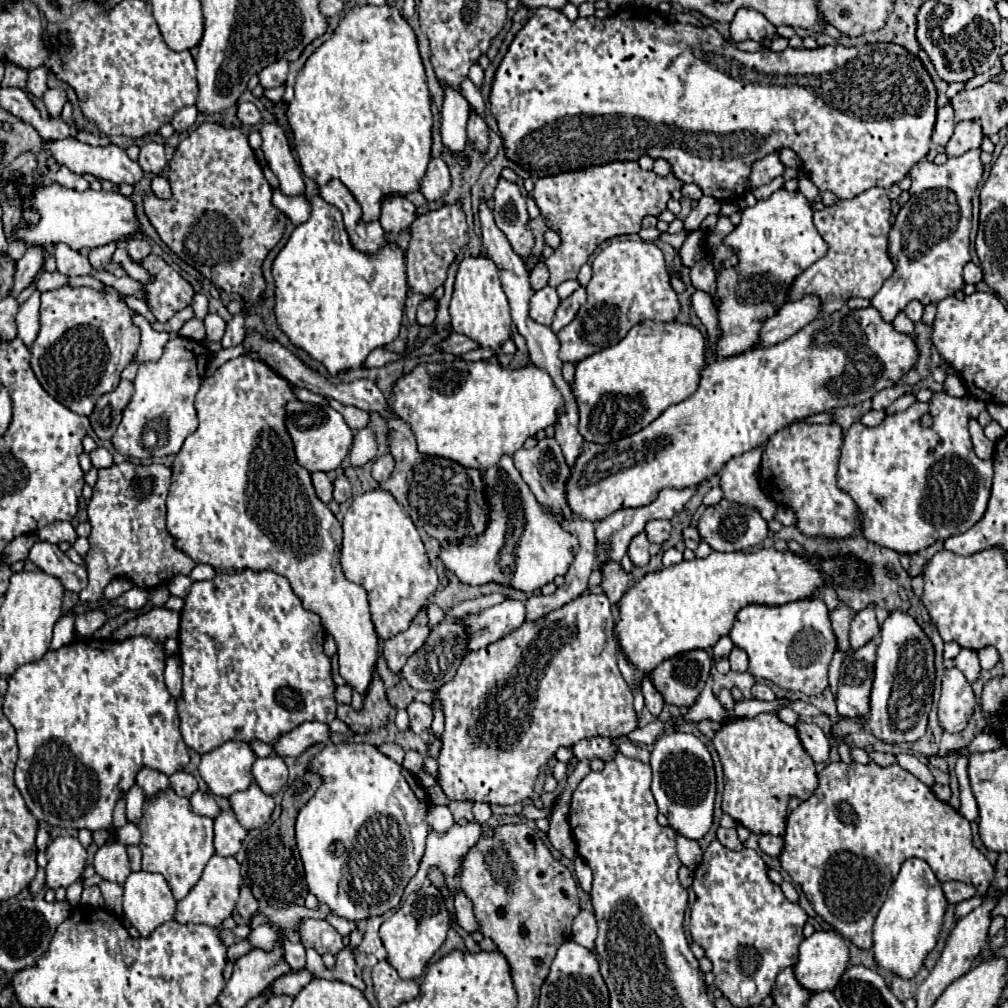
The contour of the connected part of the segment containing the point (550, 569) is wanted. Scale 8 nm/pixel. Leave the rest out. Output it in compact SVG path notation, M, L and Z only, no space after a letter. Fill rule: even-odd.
M502 456L498 464L488 468L484 472L484 484L486 484L486 498L490 502L490 522L484 534L476 538L464 538L462 544L446 544L440 550L440 558L444 566L458 576L460 582L464 584L486 584L486 582L500 582L514 586L526 594L532 594L534 590L540 590L544 584L552 582L558 574L566 574L568 566L572 564L576 552L578 552L578 540L570 532L564 532L556 520L552 520L546 510L538 504L538 500L532 496L528 484L524 484L520 472L514 466L512 456ZM504 556L510 558L510 564L502 564Z

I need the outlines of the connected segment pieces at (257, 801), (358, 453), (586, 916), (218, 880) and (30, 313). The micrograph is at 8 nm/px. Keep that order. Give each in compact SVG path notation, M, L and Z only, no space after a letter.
M254 782L246 790L232 794L228 800L230 800L230 806L232 806L238 822L246 830L258 828L264 822L268 822L270 814L274 810L272 796L264 794Z
M362 428L356 432L354 436L354 444L352 444L352 450L350 450L350 464L352 466L362 466L366 462L370 462L374 456L376 456L376 438L374 438L374 432L370 428Z
M582 910L576 918L574 918L574 926L572 926L572 940L594 950L594 940L596 940L596 932L598 932L598 926L596 926L596 916L594 912L588 912L588 910Z
M214 854L208 860L198 884L178 902L174 920L180 924L220 926L224 918L232 916L232 910L234 910L236 900L238 900L240 884L242 884L242 876L240 876L240 864L236 862L236 858L224 858L224 856Z
M36 290L18 310L16 316L16 328L18 328L18 338L26 346L30 346L36 336L38 336L38 308L40 308L40 292Z

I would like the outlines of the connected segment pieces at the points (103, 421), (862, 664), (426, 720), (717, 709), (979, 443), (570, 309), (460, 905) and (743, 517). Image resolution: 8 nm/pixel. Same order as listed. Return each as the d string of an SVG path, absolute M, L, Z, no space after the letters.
M122 380L112 392L100 396L94 412L90 414L90 424L92 424L92 430L98 434L98 438L102 438L102 440L112 438L112 434L116 432L116 428L122 420L122 412L126 408L128 400L132 398L132 392L134 392L132 382Z
M870 640L866 646L844 656L840 668L838 688L838 712L844 718L866 718L870 712L870 690L874 680L874 658L876 642Z
M412 702L408 706L408 714L410 714L410 730L416 734L428 730L432 724L432 718L434 718L432 708L424 702Z
M710 674L704 686L704 692L702 692L700 698L696 700L696 704L690 706L688 714L682 716L682 718L678 718L676 724L700 722L700 720L704 720L704 718L708 718L708 720L716 720L716 722L726 722L728 714L726 714L726 710L722 708L722 704L718 702L718 698L712 696L712 685L713 679Z
M976 420L970 422L970 436L972 436L972 442L974 442L976 456L980 456L982 460L986 460L986 458L990 460L992 454L994 454L994 444L984 436L982 426L980 426Z
M580 286L572 296L568 296L566 300L560 302L560 306L556 308L556 316L552 320L552 330L560 332L566 324L570 324L578 312L578 308L586 302L586 288Z
M458 892L454 896L454 908L456 908L456 920L458 924L468 932L476 932L478 930L478 922L474 918L474 912L472 912L472 902L468 900L468 896L464 892Z
M724 498L716 506L708 506L702 512L702 516L698 520L698 534L712 550L734 552L734 550L746 550L750 546L760 544L766 538L766 534L768 534L768 524L760 516L758 510L748 508L748 506L740 506L740 504L734 504L734 502L728 502Z

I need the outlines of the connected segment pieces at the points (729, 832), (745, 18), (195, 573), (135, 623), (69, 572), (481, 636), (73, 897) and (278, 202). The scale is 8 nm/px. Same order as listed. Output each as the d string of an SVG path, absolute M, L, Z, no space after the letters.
M718 828L718 840L722 846L730 848L730 850L742 850L744 844L738 840L738 834L734 828Z
M740 8L730 22L730 36L734 42L764 40L776 34L776 26L754 8Z
M196 564L196 568L192 570L190 578L192 578L194 582L200 582L200 580L210 580L214 574L216 574L216 572L214 572L212 566L208 566L208 564Z
M152 608L150 612L126 622L122 628L112 632L114 640L126 640L128 636L148 636L158 644L166 638L178 638L180 614L168 608Z
M36 542L36 544L32 546L32 550L30 550L28 560L30 560L32 564L36 564L42 572L48 572L50 576L56 576L56 578L64 584L64 590L68 590L68 592L76 592L76 594L78 594L78 592L80 592L82 588L86 588L86 584L88 584L88 574L86 574L86 570L84 570L82 566L74 564L56 544Z
M504 600L502 604L496 604L488 610L464 616L462 622L466 624L470 636L468 650L480 650L504 638L512 630L520 628L524 620L526 620L526 608L520 600Z
M82 880L74 882L74 884L66 890L66 900L68 900L72 906L78 906L78 904L80 904L80 894L82 894Z
M278 188L272 192L272 204L282 210L296 226L310 218L310 202L304 196L286 196Z

